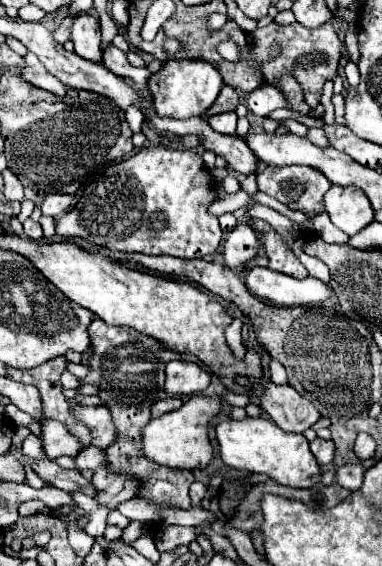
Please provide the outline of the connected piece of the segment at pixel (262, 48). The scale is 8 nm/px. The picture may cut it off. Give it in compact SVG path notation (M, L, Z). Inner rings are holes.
M270 22L268 26L254 30L250 34L252 50L254 50L254 58L260 66L260 72L264 74L264 80L268 84L274 84L282 74L294 74L294 78L298 78L298 82L304 90L306 102L310 102L310 106L318 106L324 82L336 76L340 50L342 50L342 42L338 40L332 24L334 22L326 22L326 26L320 26L316 30L306 30L304 26L298 26L298 22L294 22L290 26L280 26L276 22ZM272 44L282 46L282 54L274 60L270 60Z

